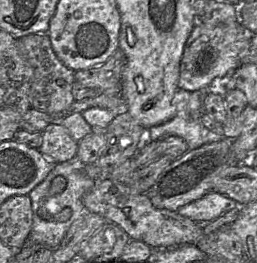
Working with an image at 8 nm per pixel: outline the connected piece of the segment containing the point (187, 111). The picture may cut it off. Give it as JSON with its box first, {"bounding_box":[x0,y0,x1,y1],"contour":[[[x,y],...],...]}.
{"bounding_box":[143,89,226,150],"contour":[[[179,89],[176,91],[174,98],[176,115],[163,124],[146,128],[145,136],[143,133],[143,147],[150,140],[159,140],[166,136],[182,138],[189,150],[226,138],[224,134],[217,134],[202,124],[201,91],[189,92]]]}

